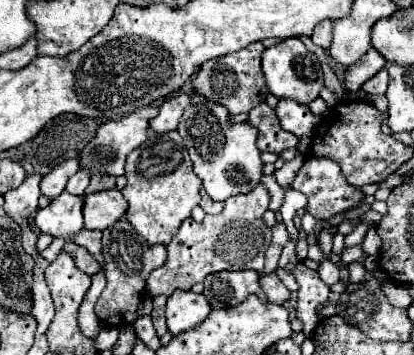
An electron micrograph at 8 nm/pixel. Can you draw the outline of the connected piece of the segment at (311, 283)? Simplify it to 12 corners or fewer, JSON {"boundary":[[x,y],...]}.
{"boundary":[[302,262],[294,268],[300,284],[296,316],[310,338],[316,308],[328,300],[328,286]]}

